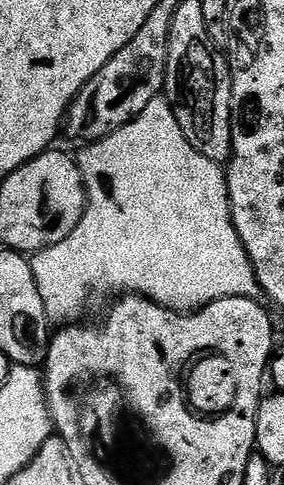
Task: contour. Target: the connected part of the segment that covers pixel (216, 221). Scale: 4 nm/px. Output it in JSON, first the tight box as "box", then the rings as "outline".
{"box":[29,96,262,327],"outline":[[[164,96],[151,99],[147,107],[131,123],[127,123],[121,129],[116,129],[110,137],[105,137],[102,141],[95,141],[84,146],[81,154],[76,154],[75,160],[78,165],[87,167],[87,204],[83,219],[63,239],[63,243],[55,243],[55,247],[47,247],[43,251],[32,254],[29,266],[35,275],[35,287],[39,287],[39,295],[43,299],[43,307],[50,322],[54,326],[64,327],[70,323],[77,323],[89,309],[89,300],[92,297],[109,297],[114,295],[136,295],[146,297],[149,301],[154,301],[156,305],[161,305],[164,309],[174,309],[176,313],[196,313],[198,309],[207,307],[219,299],[228,297],[252,297],[254,299],[262,296],[261,284],[257,282],[257,276],[253,273],[253,264],[235,231],[235,223],[231,215],[229,206],[229,182],[227,173],[218,162],[207,159],[207,155],[199,155],[195,147],[183,135],[183,127],[175,119],[173,109],[169,106],[168,100]]]}

